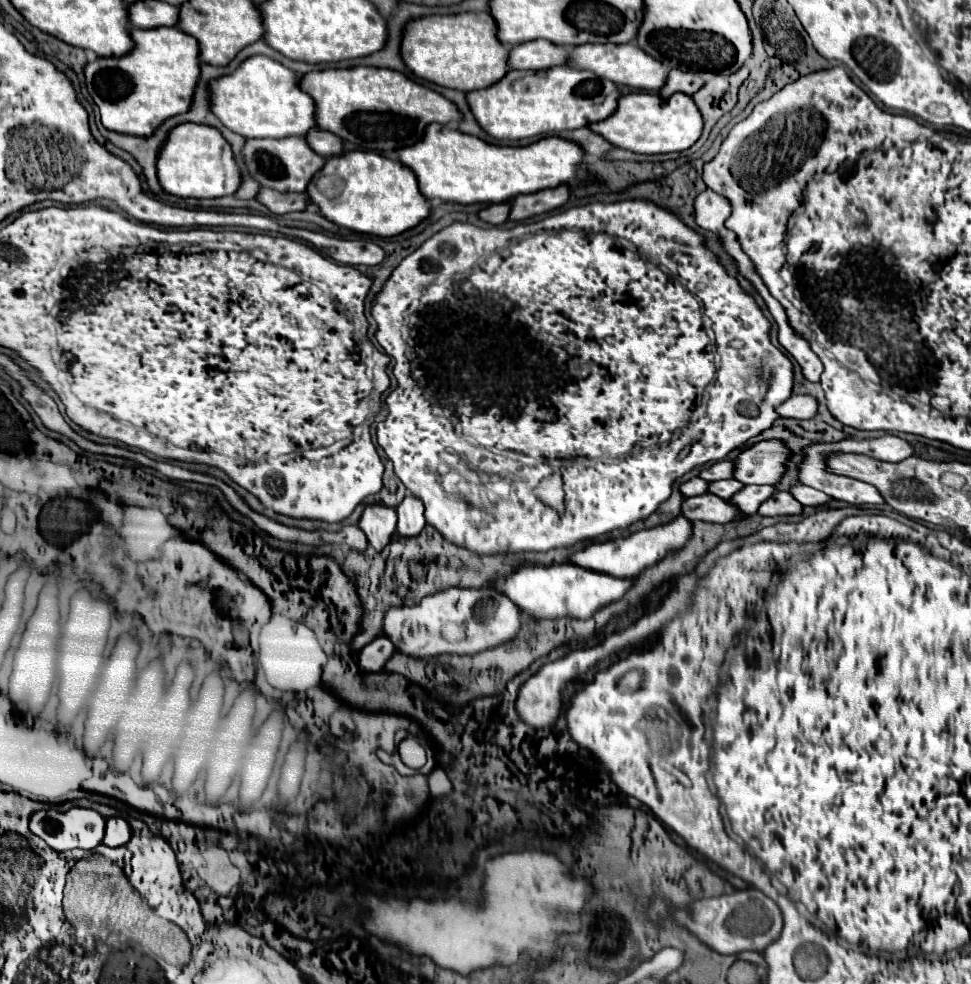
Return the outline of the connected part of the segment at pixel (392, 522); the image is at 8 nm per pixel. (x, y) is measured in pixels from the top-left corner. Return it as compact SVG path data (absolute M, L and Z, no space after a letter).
M380 504L366 506L358 526L368 536L368 544L376 552L382 552L382 548L390 542L392 534L396 532L396 510Z

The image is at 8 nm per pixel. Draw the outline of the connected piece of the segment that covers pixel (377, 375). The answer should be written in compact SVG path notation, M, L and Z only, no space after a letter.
M386 365L376 366L373 370L374 390L379 393L386 391L390 385L390 379L385 371Z

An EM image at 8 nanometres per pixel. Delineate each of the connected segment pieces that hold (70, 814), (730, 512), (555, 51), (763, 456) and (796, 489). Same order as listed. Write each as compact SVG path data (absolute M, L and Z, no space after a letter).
M70 808L66 812L56 812L56 810L38 810L30 816L30 830L46 840L46 844L58 852L66 852L72 848L84 848L92 850L102 842L104 836L104 818L90 808Z
M702 494L686 498L682 504L682 514L688 520L706 520L714 524L726 524L738 518L744 518L744 512L730 500L724 500L716 494Z
M532 40L512 46L508 52L508 68L518 70L540 70L550 66L564 66L564 46L552 46L548 40Z
M784 440L758 442L740 452L734 478L744 484L776 484L782 480L790 456L792 452Z
M798 484L798 486L792 486L792 496L796 496L796 500L804 506L824 506L826 502L834 500L830 496L826 496L824 492L816 490L816 488L810 488L810 486L804 486L804 484Z

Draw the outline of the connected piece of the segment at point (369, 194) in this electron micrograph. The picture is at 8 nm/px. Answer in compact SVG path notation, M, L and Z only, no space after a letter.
M354 150L330 156L322 170L318 170L310 180L306 196L318 206L318 214L328 222L382 238L402 234L430 214L430 204L420 194L414 172L400 162L388 160L374 152Z

